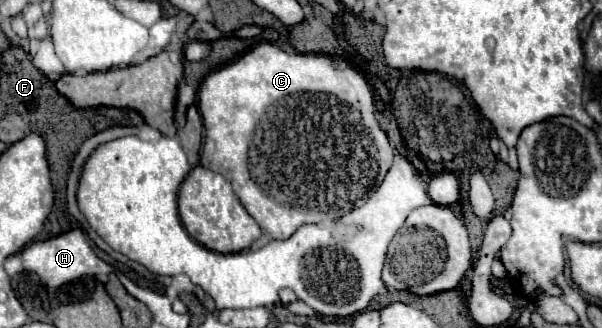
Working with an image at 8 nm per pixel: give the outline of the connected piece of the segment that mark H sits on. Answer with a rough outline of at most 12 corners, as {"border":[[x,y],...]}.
{"border":[[80,229],[30,243],[26,271],[54,289],[115,271]]}

